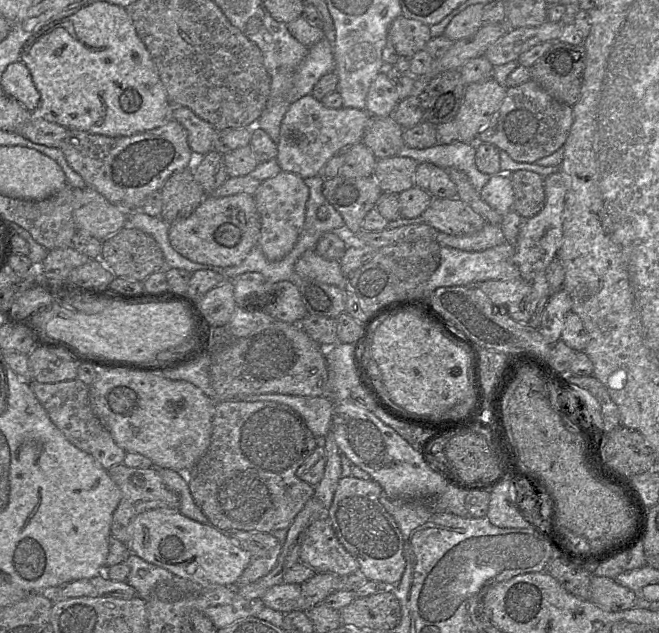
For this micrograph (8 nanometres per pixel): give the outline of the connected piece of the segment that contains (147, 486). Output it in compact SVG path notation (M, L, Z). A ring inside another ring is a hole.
M121 463L107 471L121 491L121 500L112 517L111 536L125 545L129 544L129 525L140 513L152 509L178 510L179 497L167 487L155 467L131 468Z

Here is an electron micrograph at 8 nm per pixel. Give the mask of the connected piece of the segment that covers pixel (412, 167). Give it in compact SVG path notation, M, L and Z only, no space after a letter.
M409 157L377 159L374 176L383 192L401 193L413 187L418 162Z

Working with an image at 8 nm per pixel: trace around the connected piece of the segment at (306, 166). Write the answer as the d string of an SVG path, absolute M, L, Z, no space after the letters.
M312 94L291 103L280 127L276 160L281 171L290 172L306 179L320 175L328 160L341 148L362 142L371 115L355 108L328 108Z

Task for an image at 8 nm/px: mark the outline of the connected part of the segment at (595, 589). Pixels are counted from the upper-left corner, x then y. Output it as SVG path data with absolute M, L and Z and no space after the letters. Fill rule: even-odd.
M592 575L590 600L607 611L623 611L635 607L635 594L612 578Z

